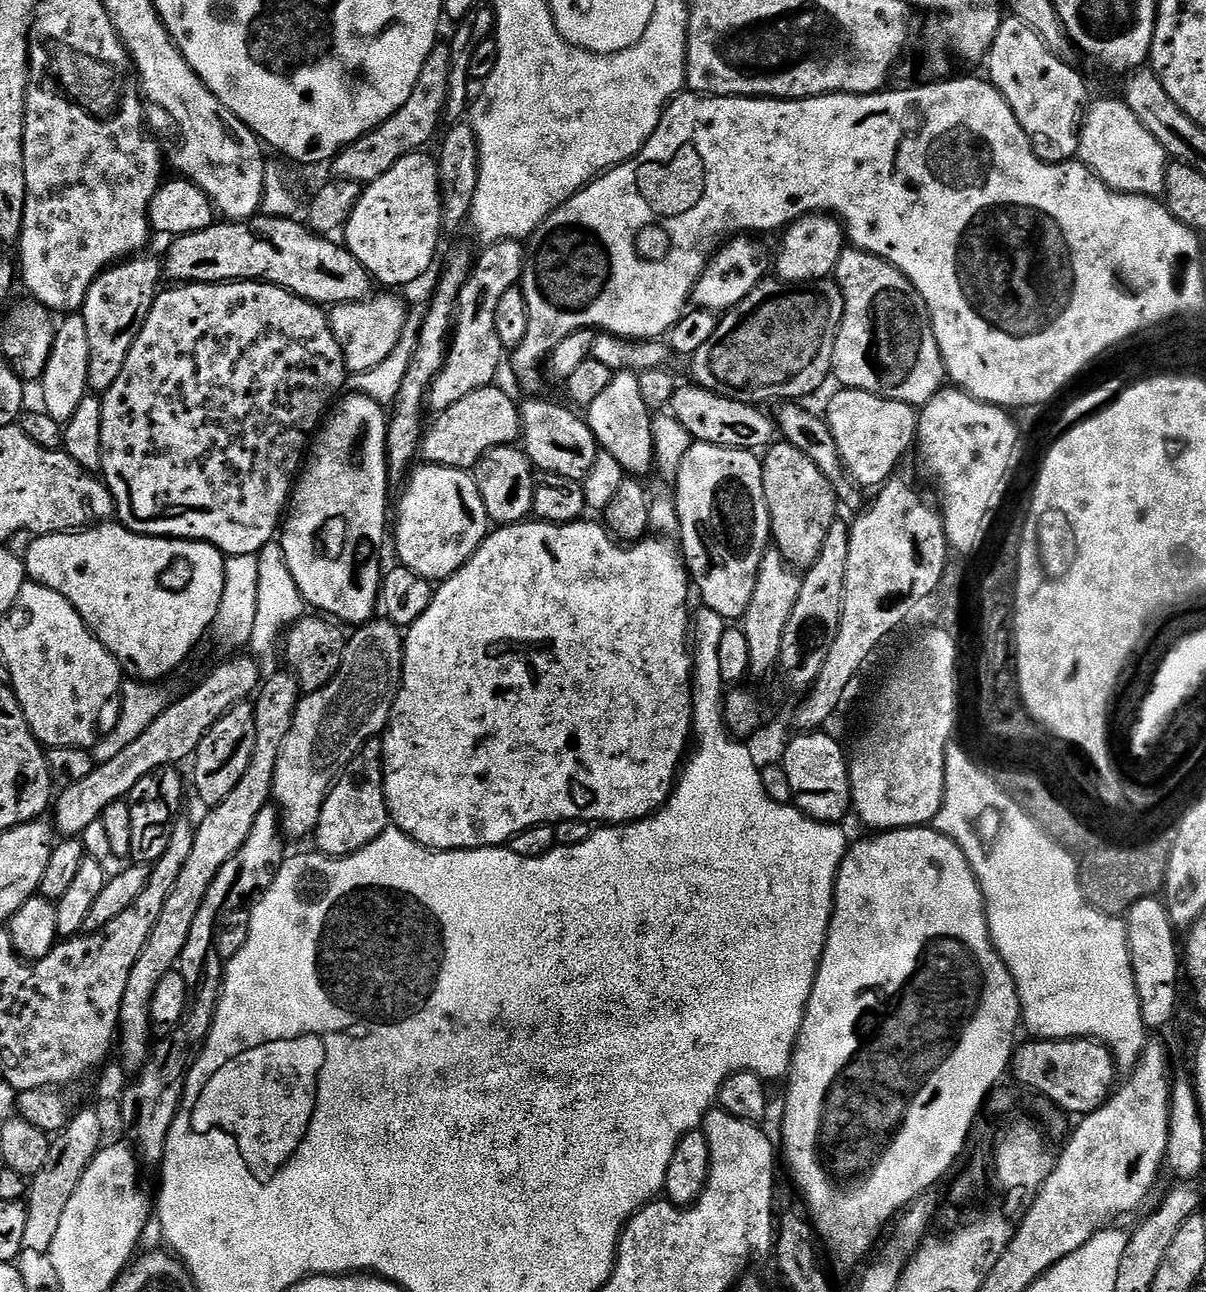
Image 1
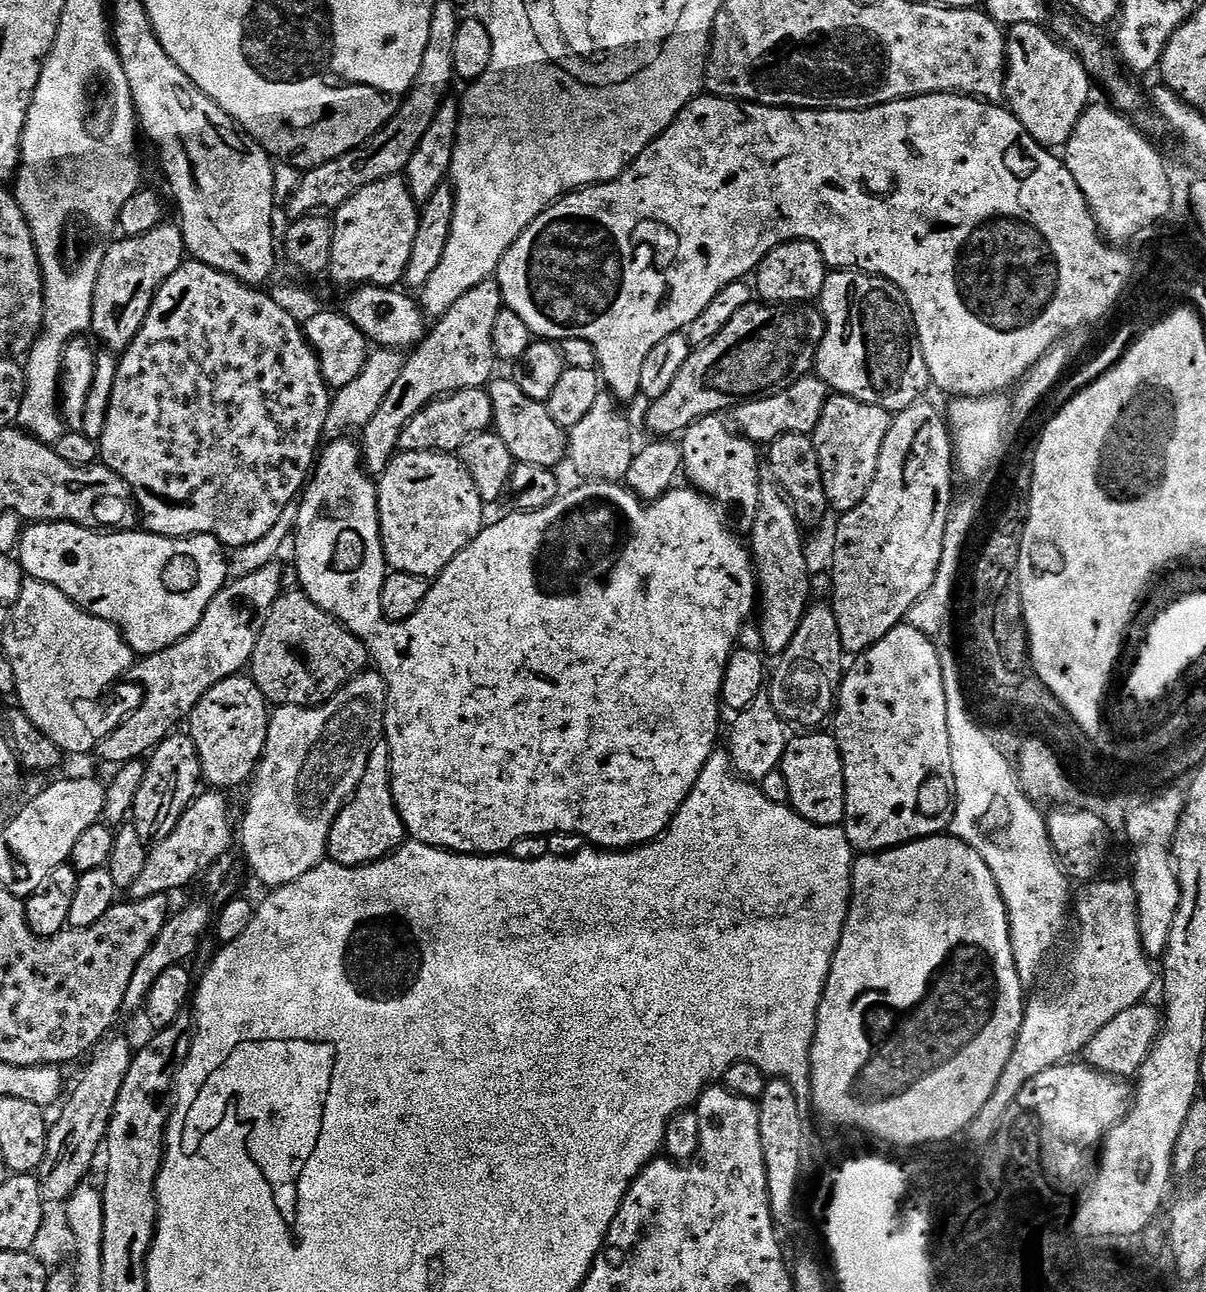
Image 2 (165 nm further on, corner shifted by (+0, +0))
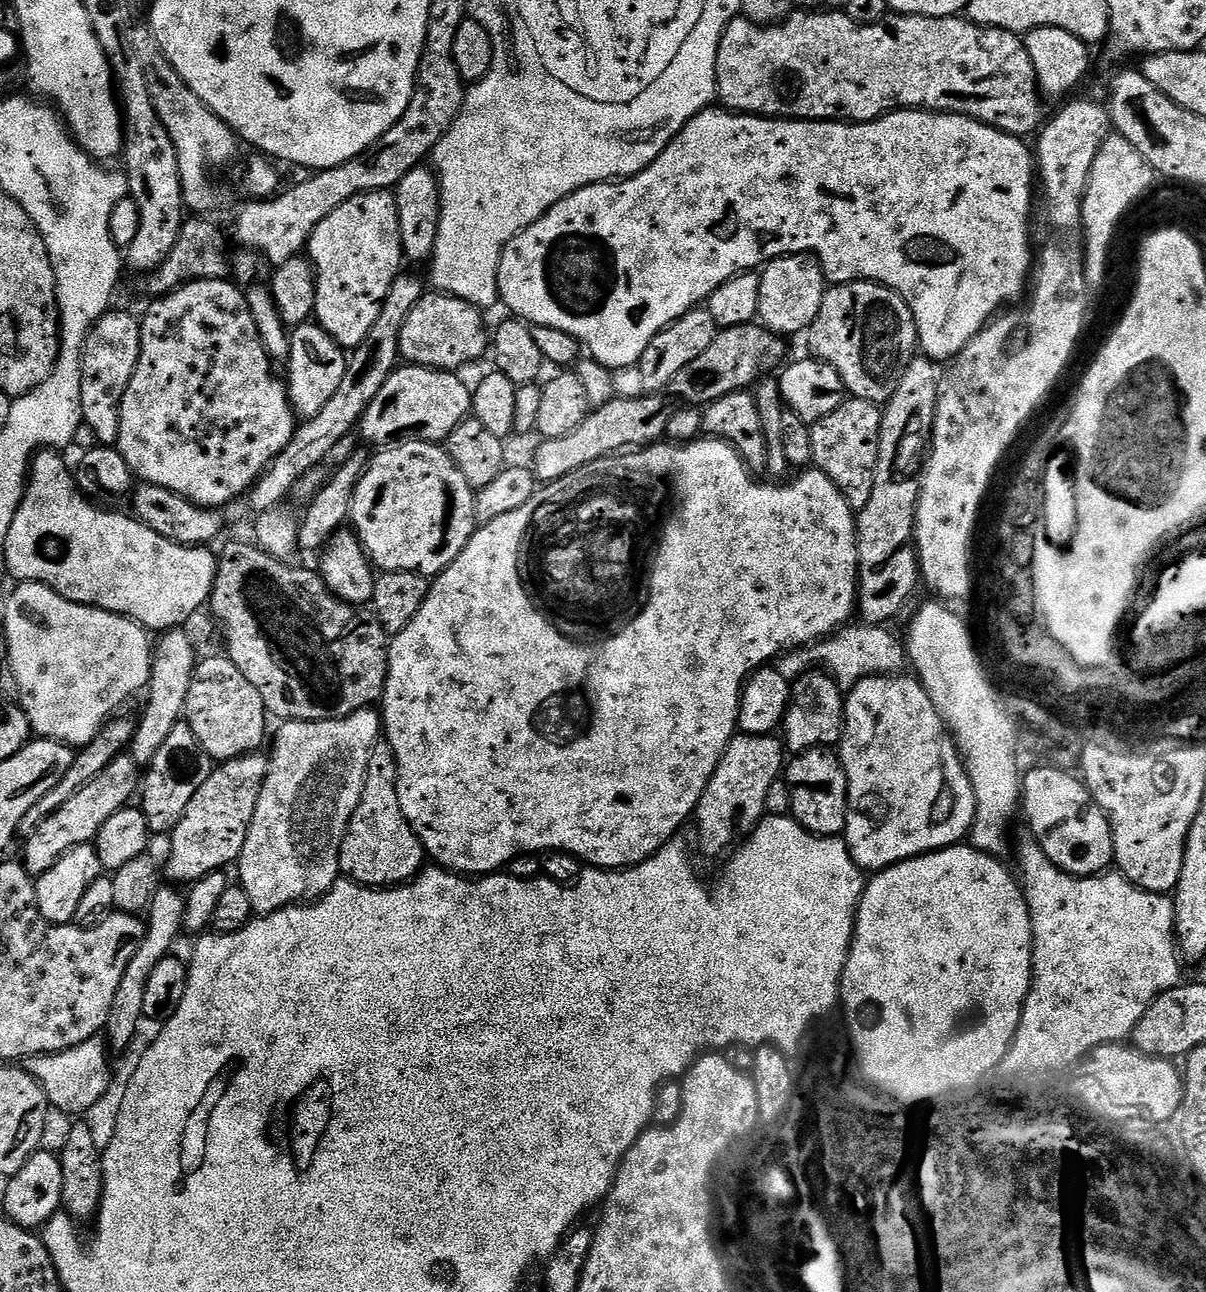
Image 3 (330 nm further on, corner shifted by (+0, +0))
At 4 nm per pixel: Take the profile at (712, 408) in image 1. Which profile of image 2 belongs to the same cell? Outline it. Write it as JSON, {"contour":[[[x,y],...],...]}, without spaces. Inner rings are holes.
{"contour":[[[809,374],[781,392],[774,392],[743,404],[737,404],[731,409],[730,424],[735,431],[757,446],[767,446],[779,436],[795,432],[807,436],[818,426],[822,418],[822,410],[826,410],[829,395],[828,385],[819,376]]]}

